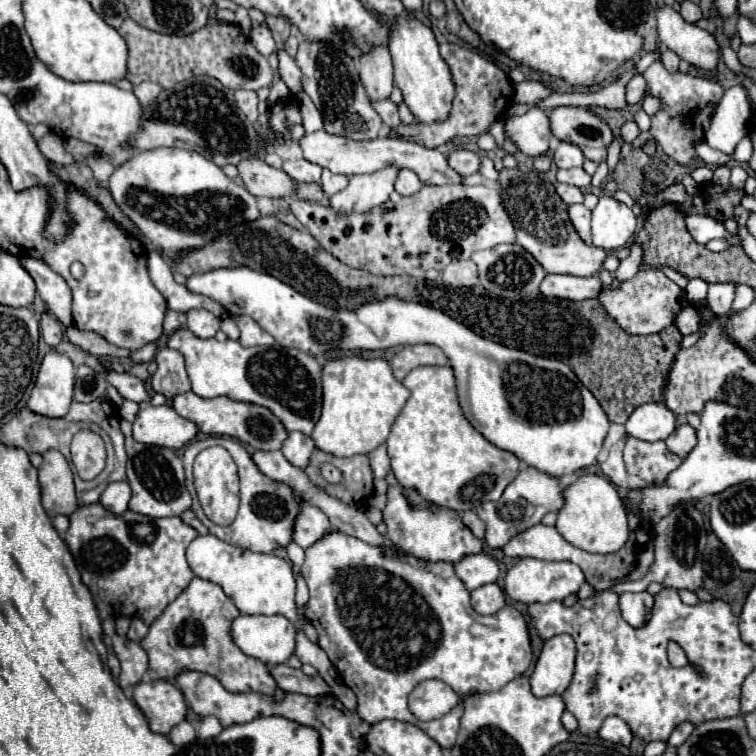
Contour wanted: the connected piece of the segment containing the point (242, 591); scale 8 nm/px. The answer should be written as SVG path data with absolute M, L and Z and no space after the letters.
M214 534L196 536L186 548L186 560L198 578L218 584L242 614L282 614L290 622L294 622L296 628L304 630L313 643L318 642L315 628L296 616L296 580L292 574L292 566L286 560L274 554L260 554L248 548L232 546L216 538Z

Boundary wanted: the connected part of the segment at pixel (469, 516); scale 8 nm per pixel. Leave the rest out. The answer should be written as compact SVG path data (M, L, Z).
M468 510L468 512L462 512L462 522L472 530L472 534L476 536L476 538L484 538L484 522L472 512L472 510Z

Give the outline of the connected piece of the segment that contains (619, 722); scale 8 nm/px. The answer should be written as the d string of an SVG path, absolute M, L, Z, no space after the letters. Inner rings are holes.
M608 716L602 722L602 726L598 730L598 736L602 740L614 742L614 744L622 744L622 746L630 746L630 742L632 742L632 732L630 732L628 724L618 716Z

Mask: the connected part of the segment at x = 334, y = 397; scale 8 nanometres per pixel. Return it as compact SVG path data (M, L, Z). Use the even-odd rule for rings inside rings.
M358 356L330 360L322 370L324 402L322 416L310 434L316 448L334 456L368 454L384 444L390 428L404 408L410 392L392 374L386 360L362 360Z

